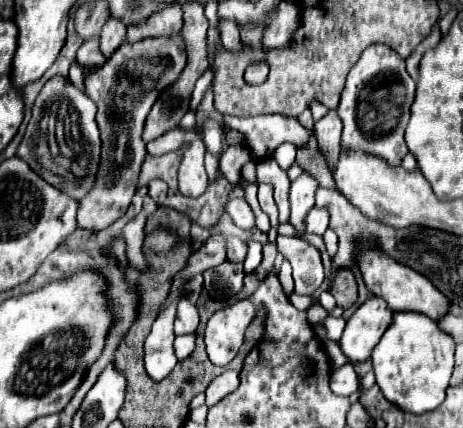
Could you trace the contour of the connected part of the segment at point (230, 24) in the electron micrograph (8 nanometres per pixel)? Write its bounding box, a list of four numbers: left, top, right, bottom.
[219,18,241,48]

